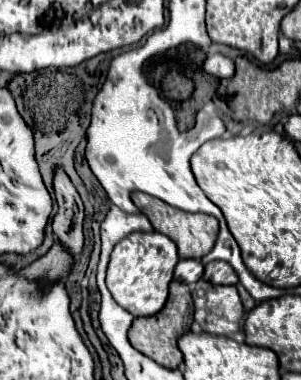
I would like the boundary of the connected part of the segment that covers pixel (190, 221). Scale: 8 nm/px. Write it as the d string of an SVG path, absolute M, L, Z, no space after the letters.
M139 191L131 193L131 199L137 205L137 209L147 215L147 219L151 221L151 225L153 225L155 231L171 237L177 243L181 259L201 259L203 255L207 255L213 249L213 245L217 241L217 235L219 235L219 221L213 215L185 213L181 209L175 209L175 207L167 205L161 199L155 199L155 197L139 193Z

